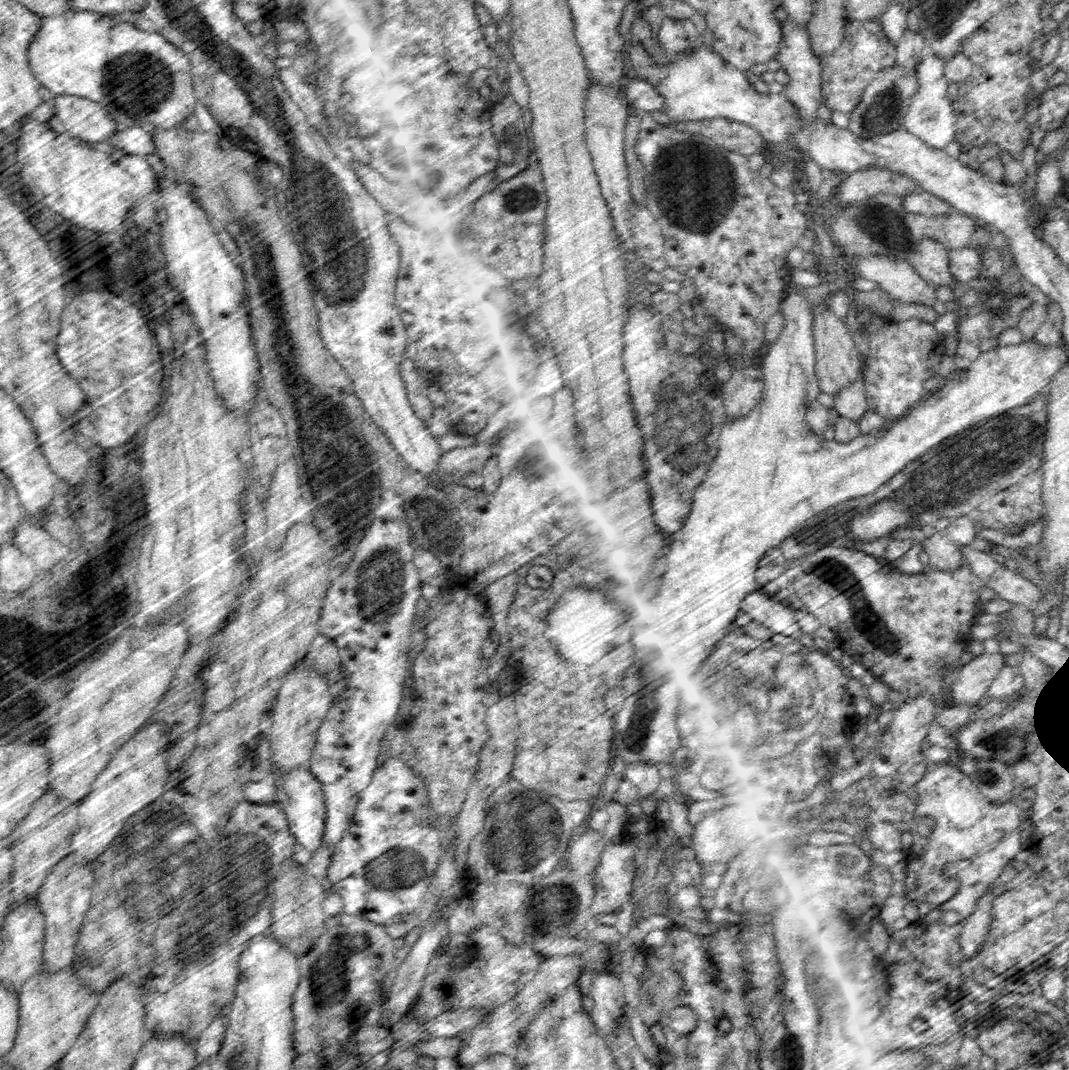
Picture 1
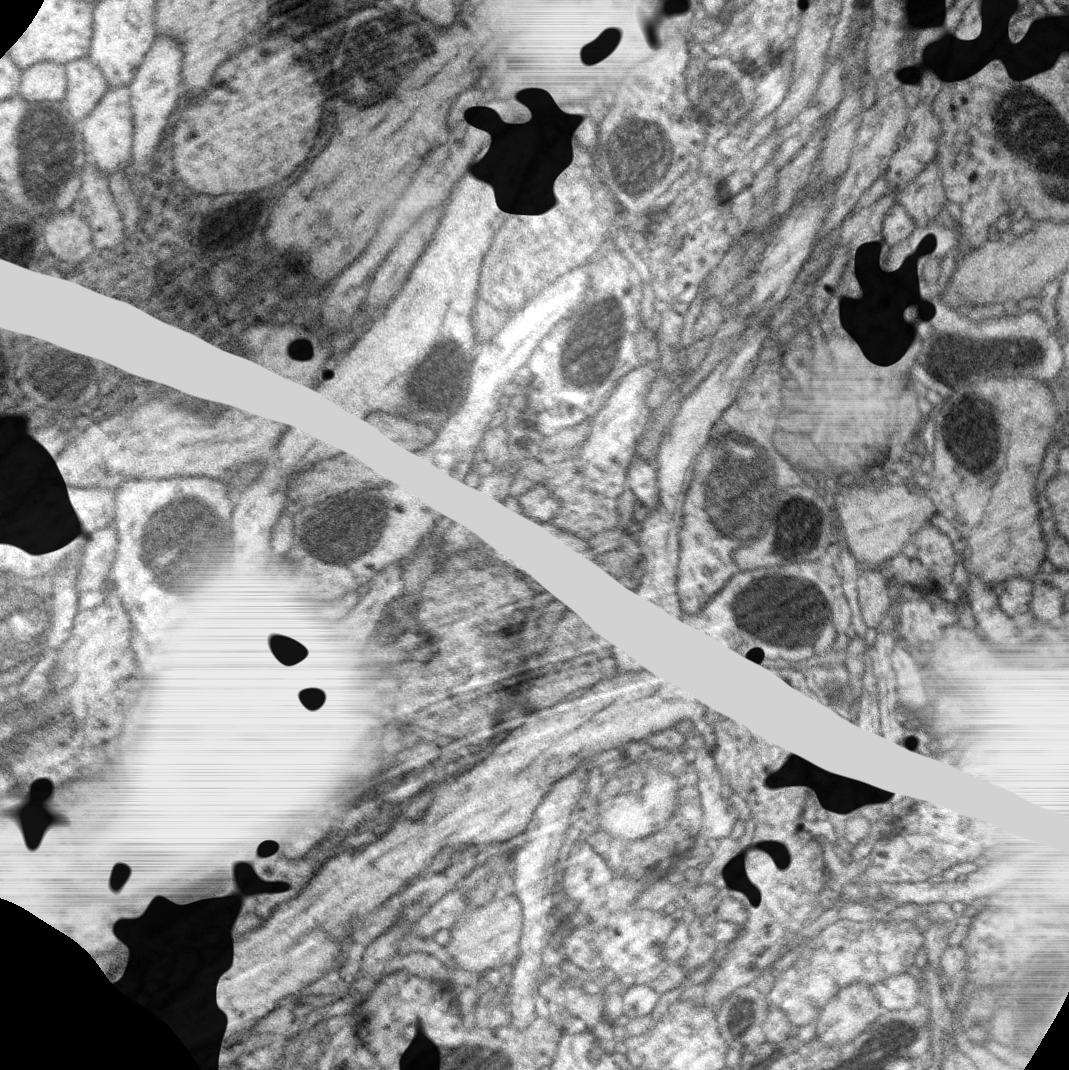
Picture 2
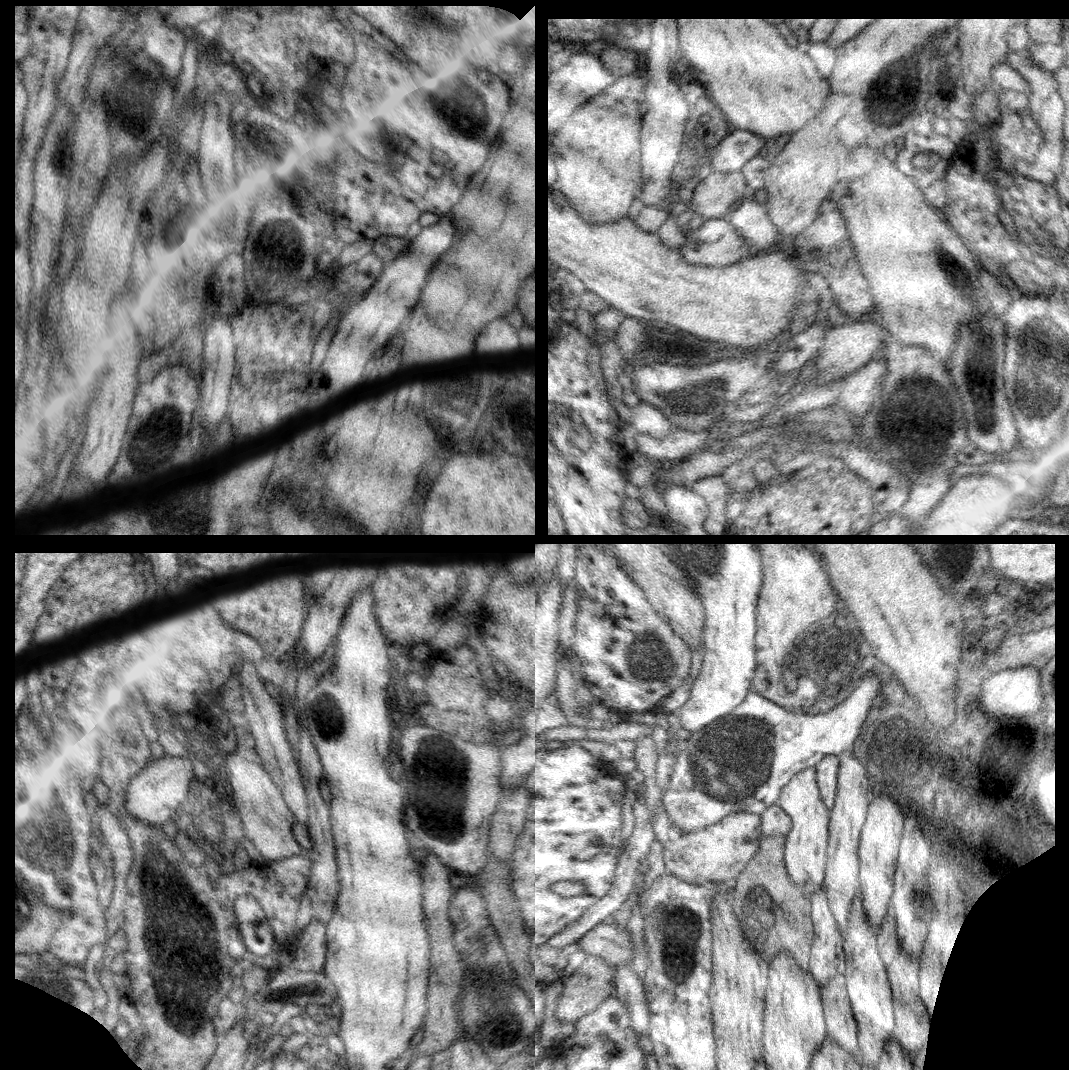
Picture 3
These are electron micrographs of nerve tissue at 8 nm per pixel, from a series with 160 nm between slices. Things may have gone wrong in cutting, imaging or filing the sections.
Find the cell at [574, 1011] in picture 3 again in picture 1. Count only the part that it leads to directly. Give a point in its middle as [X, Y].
[297, 920]

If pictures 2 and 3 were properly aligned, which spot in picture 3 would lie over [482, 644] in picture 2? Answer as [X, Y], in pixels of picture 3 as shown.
[482, 643]

